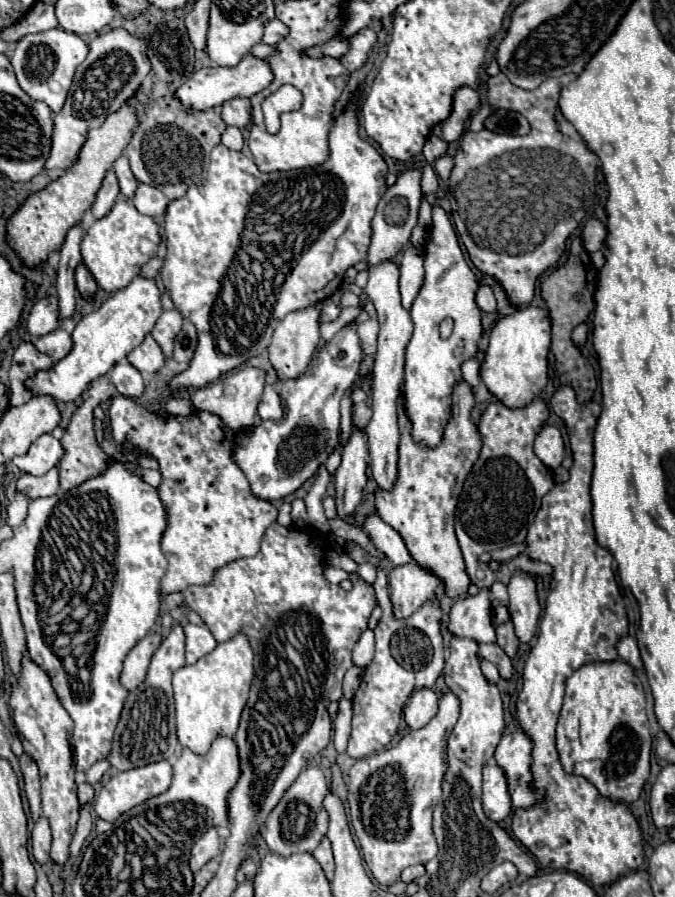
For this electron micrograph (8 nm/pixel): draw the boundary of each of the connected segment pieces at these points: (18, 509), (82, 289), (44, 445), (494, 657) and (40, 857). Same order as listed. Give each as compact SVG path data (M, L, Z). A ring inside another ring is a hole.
M17 493L15 495L15 499L11 501L11 505L9 505L9 517L7 517L7 525L10 527L15 527L17 525L21 525L23 521L25 521L25 517L27 517L27 507L29 507L29 497L25 497L23 493Z
M81 263L79 267L77 267L77 271L75 271L75 281L77 281L77 289L79 289L79 293L83 295L83 299L91 299L95 293L97 293L97 283L93 281L93 277L91 277L91 273L87 271L87 267Z
M41 435L35 439L29 447L29 451L21 457L13 459L13 465L19 471L25 471L29 475L45 475L51 467L55 467L63 457L63 447L53 435Z
M481 643L479 645L479 657L483 657L483 659L487 659L487 661L491 661L497 669L499 669L499 675L503 677L503 679L511 679L511 659L507 657L507 653L497 645L497 643L491 643L491 645L485 645L485 643Z
M39 819L33 827L31 833L31 847L33 847L33 857L39 865L49 863L49 845L51 845L51 827L47 819Z

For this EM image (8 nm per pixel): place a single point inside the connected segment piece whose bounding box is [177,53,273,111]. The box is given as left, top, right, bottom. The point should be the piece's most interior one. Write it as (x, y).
(206, 88)

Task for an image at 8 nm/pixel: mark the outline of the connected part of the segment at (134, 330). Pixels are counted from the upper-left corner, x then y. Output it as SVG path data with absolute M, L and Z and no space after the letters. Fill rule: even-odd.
M137 275L125 289L113 293L97 311L85 315L77 323L73 331L71 353L57 361L49 371L39 371L33 379L27 381L27 387L35 395L51 395L59 403L75 401L91 385L93 379L107 375L113 365L117 365L133 351L135 339L137 345L141 343L145 333L149 333L157 323L161 311L161 291L157 289L155 279Z

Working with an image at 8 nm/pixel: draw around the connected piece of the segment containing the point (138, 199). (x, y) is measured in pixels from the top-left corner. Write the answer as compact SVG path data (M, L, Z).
M141 183L141 185L137 187L137 191L135 191L133 205L137 207L139 213L149 215L149 217L153 217L153 219L159 219L159 217L167 211L169 199L167 199L161 191L157 191L155 187Z

